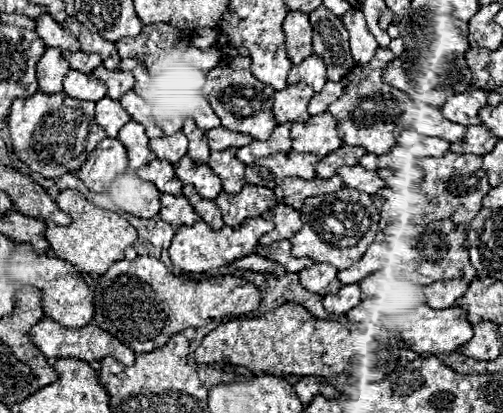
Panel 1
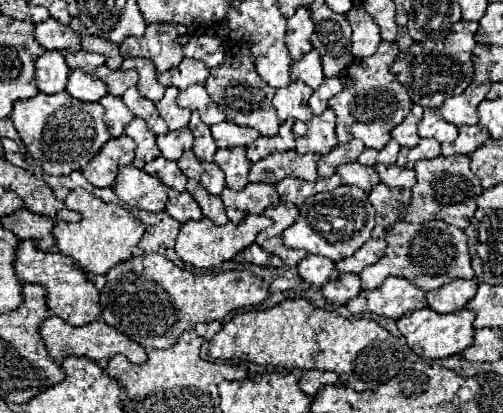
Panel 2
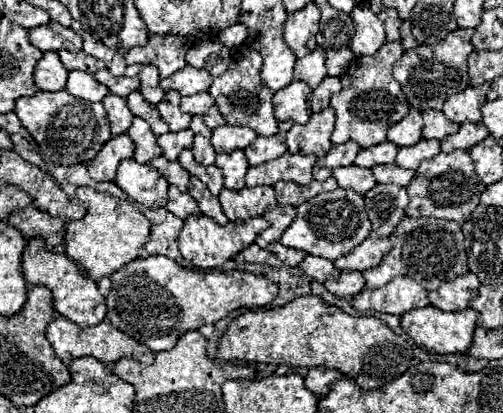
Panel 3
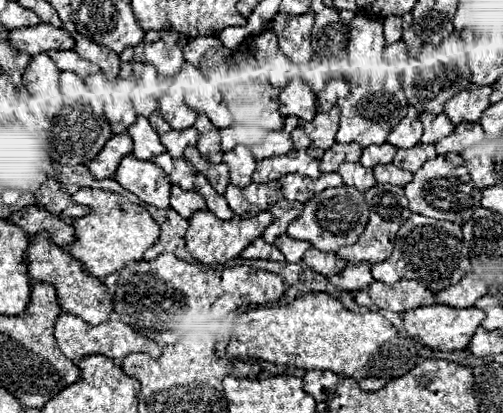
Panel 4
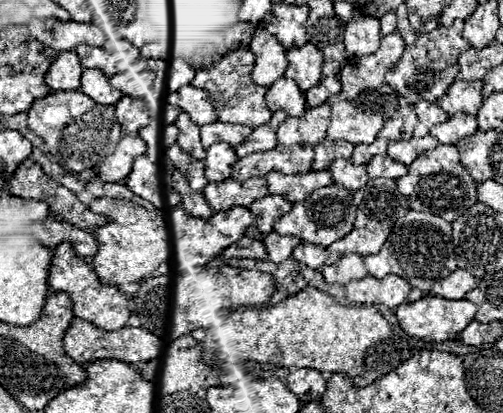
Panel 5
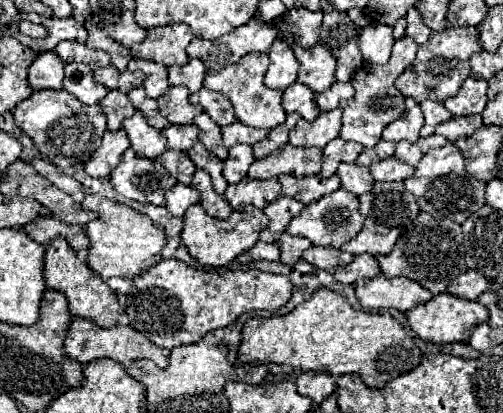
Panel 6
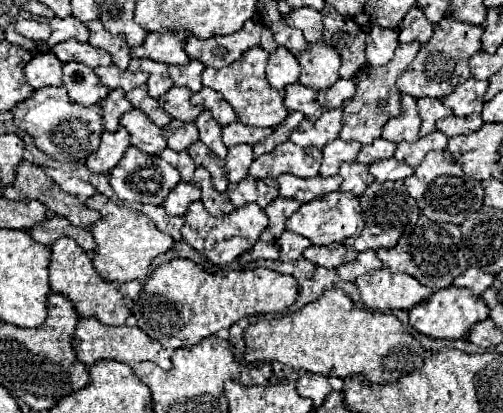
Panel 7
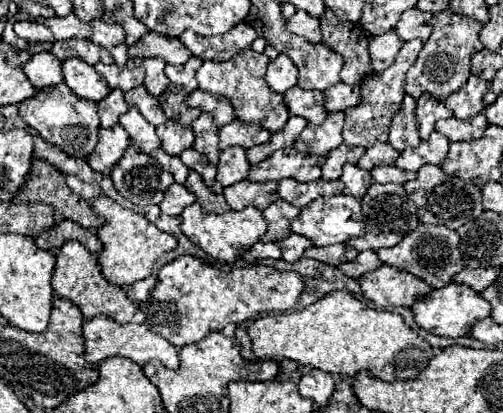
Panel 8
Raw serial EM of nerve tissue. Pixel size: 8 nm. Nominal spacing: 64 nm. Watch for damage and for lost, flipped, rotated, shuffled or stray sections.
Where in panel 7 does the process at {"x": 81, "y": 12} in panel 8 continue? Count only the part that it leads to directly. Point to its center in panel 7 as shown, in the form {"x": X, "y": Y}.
{"x": 84, "y": 0}

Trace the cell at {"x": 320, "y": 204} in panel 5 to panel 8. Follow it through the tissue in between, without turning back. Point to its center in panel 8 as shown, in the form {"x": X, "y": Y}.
{"x": 329, "y": 221}

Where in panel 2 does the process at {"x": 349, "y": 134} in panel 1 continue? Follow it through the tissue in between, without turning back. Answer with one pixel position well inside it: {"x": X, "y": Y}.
{"x": 374, "y": 103}

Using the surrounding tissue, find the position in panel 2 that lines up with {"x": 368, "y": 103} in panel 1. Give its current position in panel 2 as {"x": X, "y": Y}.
{"x": 368, "y": 98}

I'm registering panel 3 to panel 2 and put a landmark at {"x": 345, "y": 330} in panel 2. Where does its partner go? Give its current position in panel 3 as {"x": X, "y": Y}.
{"x": 348, "y": 329}

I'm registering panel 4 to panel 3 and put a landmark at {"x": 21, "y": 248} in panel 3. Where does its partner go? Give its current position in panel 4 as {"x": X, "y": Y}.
{"x": 18, "y": 244}

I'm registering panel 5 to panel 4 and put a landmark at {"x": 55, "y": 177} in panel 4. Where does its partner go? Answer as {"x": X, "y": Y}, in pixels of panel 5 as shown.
{"x": 64, "y": 184}

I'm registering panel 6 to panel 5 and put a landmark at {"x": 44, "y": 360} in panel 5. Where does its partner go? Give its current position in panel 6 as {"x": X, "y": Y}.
{"x": 39, "y": 359}

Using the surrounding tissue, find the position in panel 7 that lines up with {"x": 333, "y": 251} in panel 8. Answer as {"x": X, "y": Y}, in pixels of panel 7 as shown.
{"x": 333, "y": 248}

